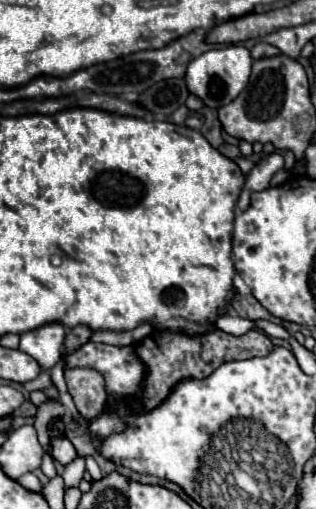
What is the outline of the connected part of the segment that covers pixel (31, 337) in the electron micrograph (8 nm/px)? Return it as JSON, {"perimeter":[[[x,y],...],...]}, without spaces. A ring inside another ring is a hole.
{"perimeter":[[[48,322],[36,330],[20,334],[20,350],[38,360],[42,370],[52,368],[62,356],[64,326],[60,322]]]}

